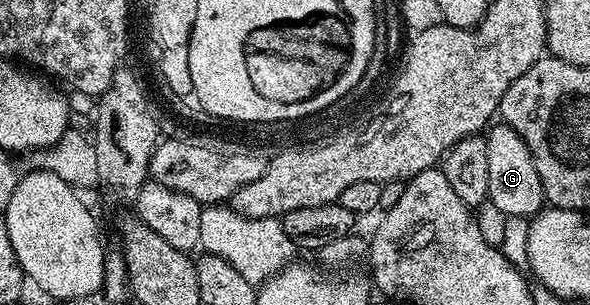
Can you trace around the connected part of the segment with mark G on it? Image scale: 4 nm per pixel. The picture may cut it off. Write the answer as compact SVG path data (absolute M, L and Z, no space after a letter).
M505 123L491 124L484 136L488 147L488 201L509 219L533 217L544 208L546 196L532 159L532 151L528 151L528 143L524 143L518 132Z

